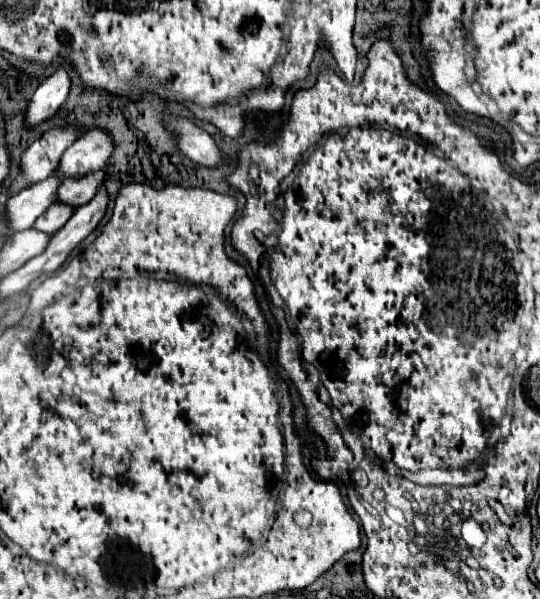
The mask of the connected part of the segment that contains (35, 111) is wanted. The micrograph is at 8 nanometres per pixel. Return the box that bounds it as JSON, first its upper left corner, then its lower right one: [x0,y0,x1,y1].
[25,66,71,126]

